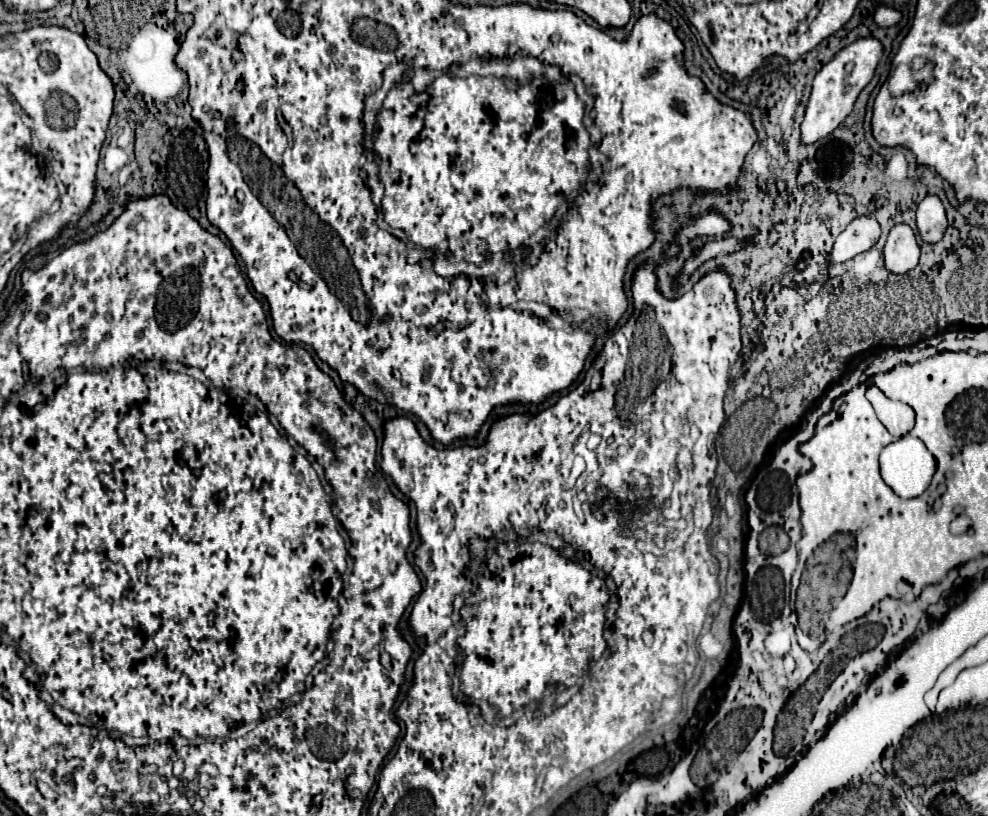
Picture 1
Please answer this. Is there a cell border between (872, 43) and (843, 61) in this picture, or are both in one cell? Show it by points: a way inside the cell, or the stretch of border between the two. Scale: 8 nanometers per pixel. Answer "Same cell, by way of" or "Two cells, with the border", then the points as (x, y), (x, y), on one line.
Same cell, by way of (856, 48)

